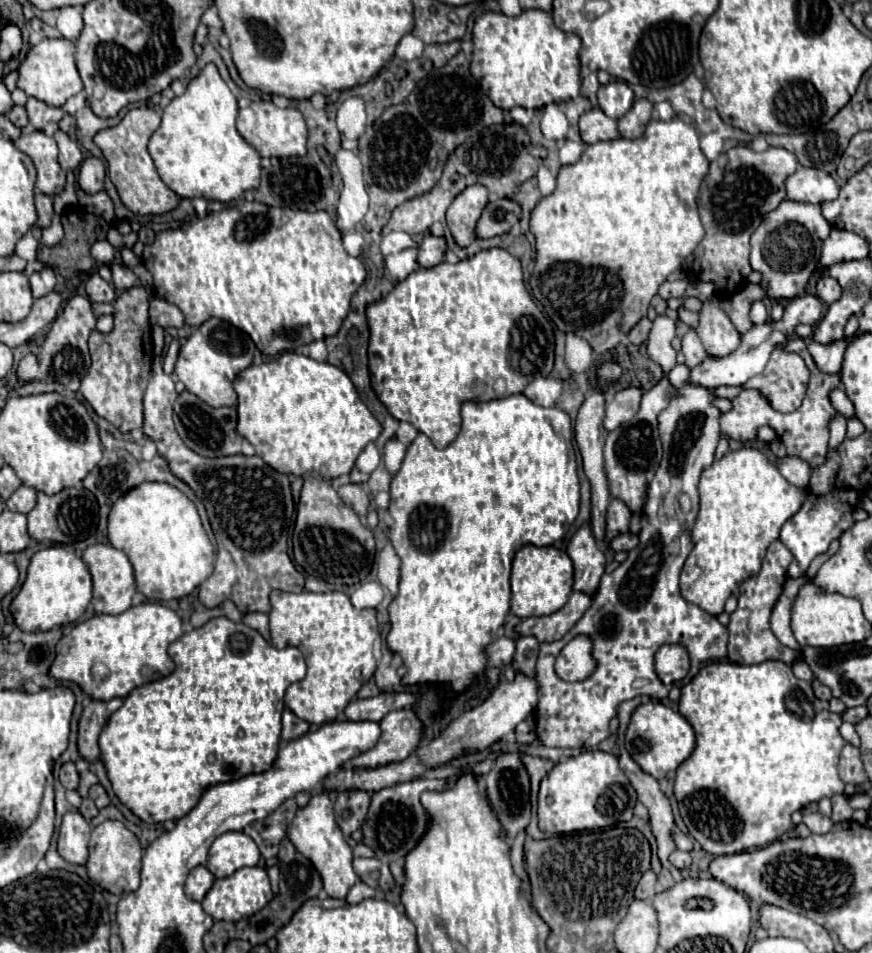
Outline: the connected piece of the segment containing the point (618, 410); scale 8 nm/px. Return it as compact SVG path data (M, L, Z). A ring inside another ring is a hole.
M629 386L629 388L619 390L613 396L613 400L607 404L603 426L607 430L615 430L623 422L631 420L637 414L637 410L639 410L641 396L643 396L643 388L639 388L639 386Z

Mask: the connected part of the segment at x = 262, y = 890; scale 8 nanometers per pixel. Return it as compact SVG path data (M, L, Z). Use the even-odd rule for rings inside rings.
M253 866L253 868L241 868L227 878L217 878L211 890L205 894L201 906L215 920L243 920L257 914L271 900L273 892L269 886L267 870L261 866Z

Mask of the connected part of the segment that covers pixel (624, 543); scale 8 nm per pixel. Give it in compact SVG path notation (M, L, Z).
M627 532L627 534L621 534L621 536L615 536L613 540L611 540L611 548L615 550L615 552L619 552L619 550L633 550L635 546L639 544L639 538L635 536L635 534L631 534L631 532Z

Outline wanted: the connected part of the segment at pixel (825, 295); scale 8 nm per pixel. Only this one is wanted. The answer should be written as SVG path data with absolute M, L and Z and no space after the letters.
M825 274L825 276L821 276L819 282L817 282L817 296L819 296L823 302L831 304L831 302L835 302L835 300L841 298L841 286L837 284L835 278L831 278L829 274Z

